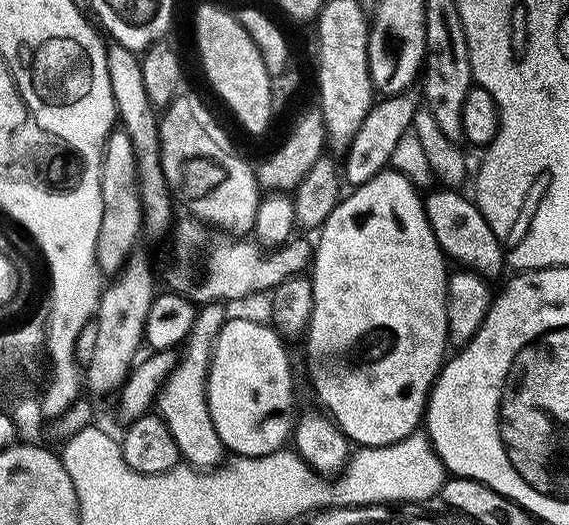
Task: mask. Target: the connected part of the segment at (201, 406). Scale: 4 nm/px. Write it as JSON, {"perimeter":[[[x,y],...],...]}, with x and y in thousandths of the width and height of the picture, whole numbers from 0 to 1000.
{"perimeter":[[[353,590],[343,610],[343,621],[344,627],[336,640],[337,650],[327,659],[327,665],[330,663],[327,672],[323,667],[315,693],[285,733],[276,758],[276,783],[299,813],[306,836],[311,838],[320,876],[337,891],[367,897],[383,891],[394,880],[399,863],[397,848],[380,825],[362,750],[364,720],[369,716],[369,691],[374,678],[371,653],[383,648],[388,629],[378,623],[378,611],[367,611],[367,604],[360,604]]]}

